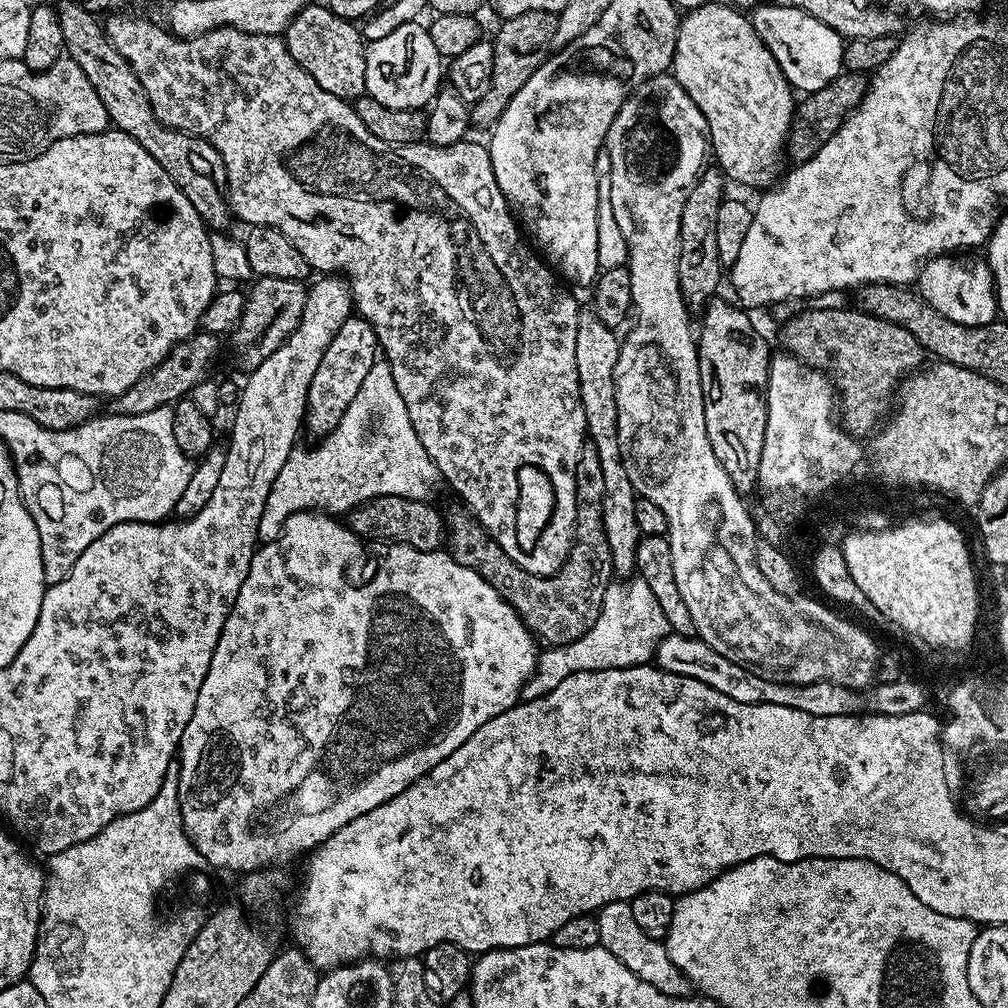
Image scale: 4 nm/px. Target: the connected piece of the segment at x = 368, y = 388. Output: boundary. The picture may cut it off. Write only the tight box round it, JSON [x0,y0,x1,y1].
[256,362,441,541]

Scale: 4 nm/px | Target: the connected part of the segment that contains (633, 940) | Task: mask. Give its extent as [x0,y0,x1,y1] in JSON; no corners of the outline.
[595,901,689,997]

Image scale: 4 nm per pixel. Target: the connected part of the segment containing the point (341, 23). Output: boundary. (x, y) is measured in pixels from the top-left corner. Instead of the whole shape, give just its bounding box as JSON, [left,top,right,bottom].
[282,2,366,102]

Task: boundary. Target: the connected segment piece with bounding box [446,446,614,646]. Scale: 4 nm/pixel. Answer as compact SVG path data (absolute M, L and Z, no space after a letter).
M586 446L581 450L574 482L576 483L577 506L572 548L568 552L564 565L552 576L530 574L519 568L502 550L502 546L498 546L498 542L492 540L492 535L480 525L471 512L461 510L461 512L447 513L446 516L446 551L448 555L453 556L462 566L470 566L470 570L474 570L482 578L486 578L486 582L490 582L490 586L494 586L494 590L498 590L498 594L502 594L504 601L520 615L522 622L532 631L532 635L544 646L563 646L582 638L582 634L586 634L586 630L590 630L590 626L594 626L594 622L598 622L598 614L602 610L606 590L614 580L610 542L606 538L604 529L606 486L602 478L602 462L598 462L596 448Z

